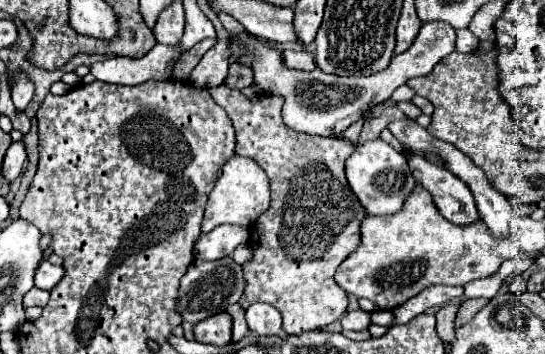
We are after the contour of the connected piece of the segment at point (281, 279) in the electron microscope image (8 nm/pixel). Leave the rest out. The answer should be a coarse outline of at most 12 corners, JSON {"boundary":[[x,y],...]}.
{"boundary":[[210,89],[270,179],[240,305],[282,329],[346,313],[336,267],[366,217],[354,145],[298,133],[278,95]]}

